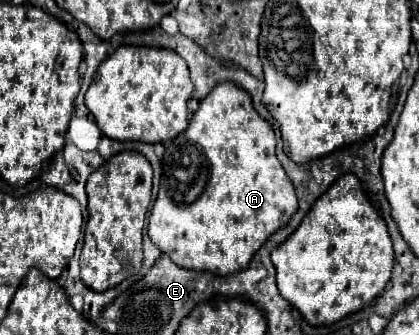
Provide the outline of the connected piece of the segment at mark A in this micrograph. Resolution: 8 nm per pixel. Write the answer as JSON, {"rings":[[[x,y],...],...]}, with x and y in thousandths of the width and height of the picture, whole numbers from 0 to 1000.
{"rings":[[[518,251],[518,263],[480,299],[451,382],[432,406],[394,424],[389,519],[375,597],[360,621],[351,699],[427,800],[542,824],[585,806],[599,764],[661,681],[690,663],[704,627],[704,561],[656,466],[656,388],[647,364],[613,340],[599,287],[580,263],[566,263],[566,251]]]}

